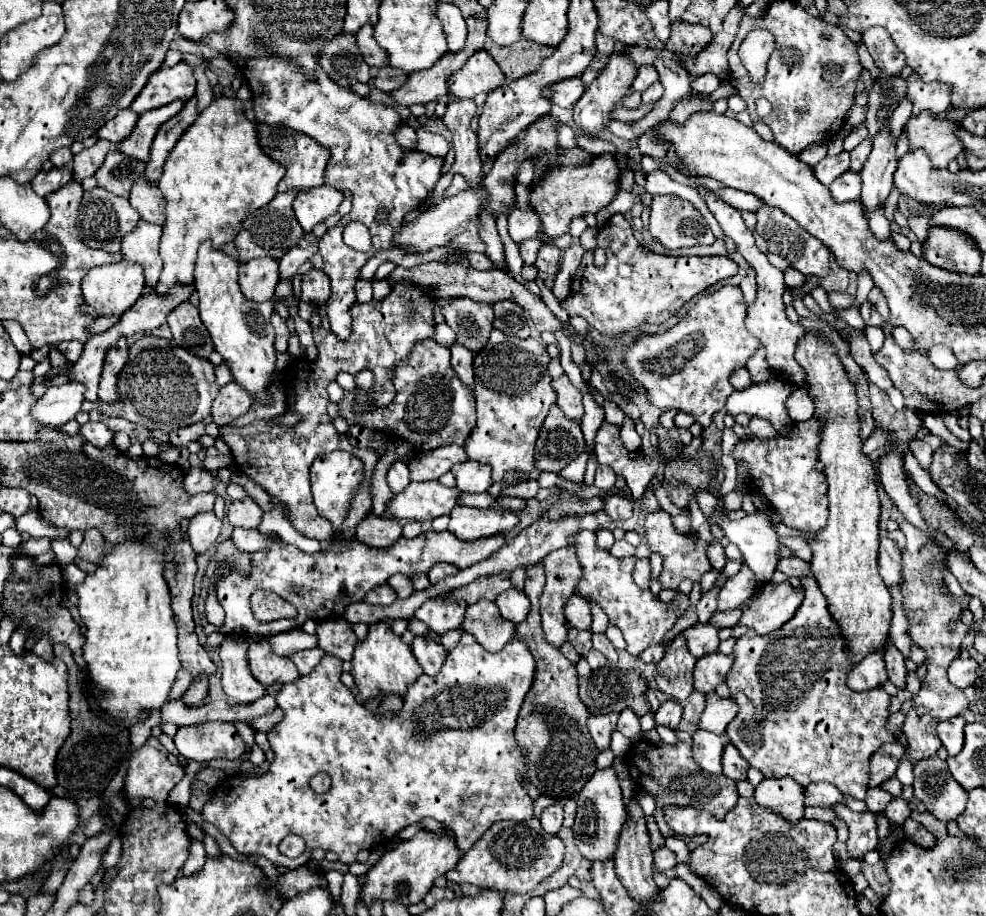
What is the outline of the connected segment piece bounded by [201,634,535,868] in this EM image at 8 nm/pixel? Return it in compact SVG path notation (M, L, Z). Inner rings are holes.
M463 634L461 642L457 644L457 648L453 648L449 654L447 654L447 660L441 668L441 672L437 676L427 676L427 674L421 674L417 678L417 682L413 682L409 688L407 688L407 694L403 698L403 708L401 712L385 712L385 714L377 714L369 708L365 708L361 702L355 700L353 692L341 684L339 676L341 676L341 660L339 658L333 658L329 654L325 654L321 658L321 662L313 668L313 672L309 676L301 676L297 678L295 682L291 684L283 684L281 692L275 696L277 700L277 706L285 712L285 718L273 726L269 732L267 732L267 738L269 738L269 744L271 744L271 750L275 752L275 760L271 762L269 770L265 774L259 774L259 776L231 776L227 778L223 784L219 784L215 788L215 794L213 798L205 804L205 808L201 810L203 814L203 820L217 826L229 840L231 844L235 846L237 852L241 854L255 854L255 856L265 856L267 860L271 860L275 866L285 866L285 868L299 868L301 864L305 864L309 858L311 858L311 852L315 848L323 848L323 850L331 850L339 856L341 862L345 864L353 864L355 858L357 858L357 852L359 850L373 850L381 840L389 840L389 838L395 838L397 832L401 832L403 828L411 826L411 824L421 824L423 818L435 818L437 822L449 826L455 834L457 834L457 844L459 844L459 850L461 852L467 852L469 846L473 846L473 842L477 838L481 838L481 834L497 820L515 820L515 822L525 822L529 818L533 818L533 798L527 794L525 790L525 784L523 780L529 782L527 778L527 766L525 766L525 754L523 750L519 748L517 740L515 740L515 724L517 724L517 714L519 714L519 708L521 708L521 702L533 682L533 670L535 670L535 660L531 656L531 652L527 650L527 646L519 640L519 638L513 638L501 652L497 654L489 654L487 650L483 650L483 646L471 636L471 634ZM317 772L325 772L329 774L331 778L331 788L325 792L325 794L317 794L313 792L311 788L311 778L317 774ZM287 834L297 834L305 840L307 848L305 852L291 860L287 856L283 856L279 852L279 842L287 836Z

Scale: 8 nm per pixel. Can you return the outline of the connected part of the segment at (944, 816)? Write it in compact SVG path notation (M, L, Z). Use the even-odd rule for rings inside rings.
M931 756L927 760L919 760L913 766L915 772L915 798L921 800L927 810L941 822L955 820L967 804L967 792L955 782L949 774L947 762Z

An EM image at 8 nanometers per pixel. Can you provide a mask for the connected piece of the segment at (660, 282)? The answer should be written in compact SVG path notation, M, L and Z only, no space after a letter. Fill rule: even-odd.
M613 214L599 230L597 246L605 250L607 264L603 268L595 268L593 250L587 250L571 280L571 294L561 306L569 316L583 316L605 336L621 336L639 324L665 324L687 300L739 272L739 266L727 256L673 258L649 252L635 240L623 214Z

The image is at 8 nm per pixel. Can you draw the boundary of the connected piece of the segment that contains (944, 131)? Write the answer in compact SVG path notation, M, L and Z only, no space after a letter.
M931 112L911 116L905 124L911 150L923 148L937 168L947 168L947 164L955 160L959 152L963 152L963 142L957 136L959 128L961 122L949 118L939 120Z

